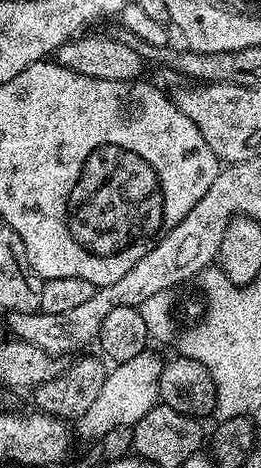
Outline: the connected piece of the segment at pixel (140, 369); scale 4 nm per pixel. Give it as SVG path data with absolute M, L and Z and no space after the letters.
M149 348L135 356L135 360L116 363L106 373L103 389L99 391L99 400L95 400L95 404L91 404L91 408L87 408L87 412L83 412L83 416L76 419L76 433L81 433L85 438L100 440L111 428L118 428L119 425L133 426L143 420L143 416L147 416L147 412L151 412L151 408L158 405L157 393L162 365L163 358L152 354L152 349Z

